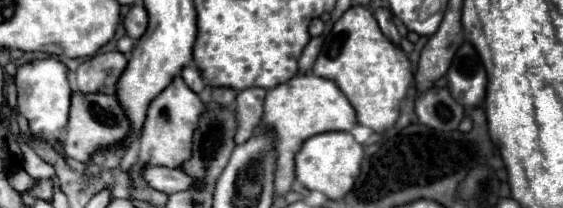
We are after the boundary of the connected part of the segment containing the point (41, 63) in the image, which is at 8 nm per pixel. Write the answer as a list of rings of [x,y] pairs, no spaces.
[[[56,58],[34,60],[18,68],[16,72],[18,86],[18,110],[28,120],[30,132],[42,142],[58,142],[64,126],[68,124],[70,110],[70,84],[66,80],[66,66]]]

